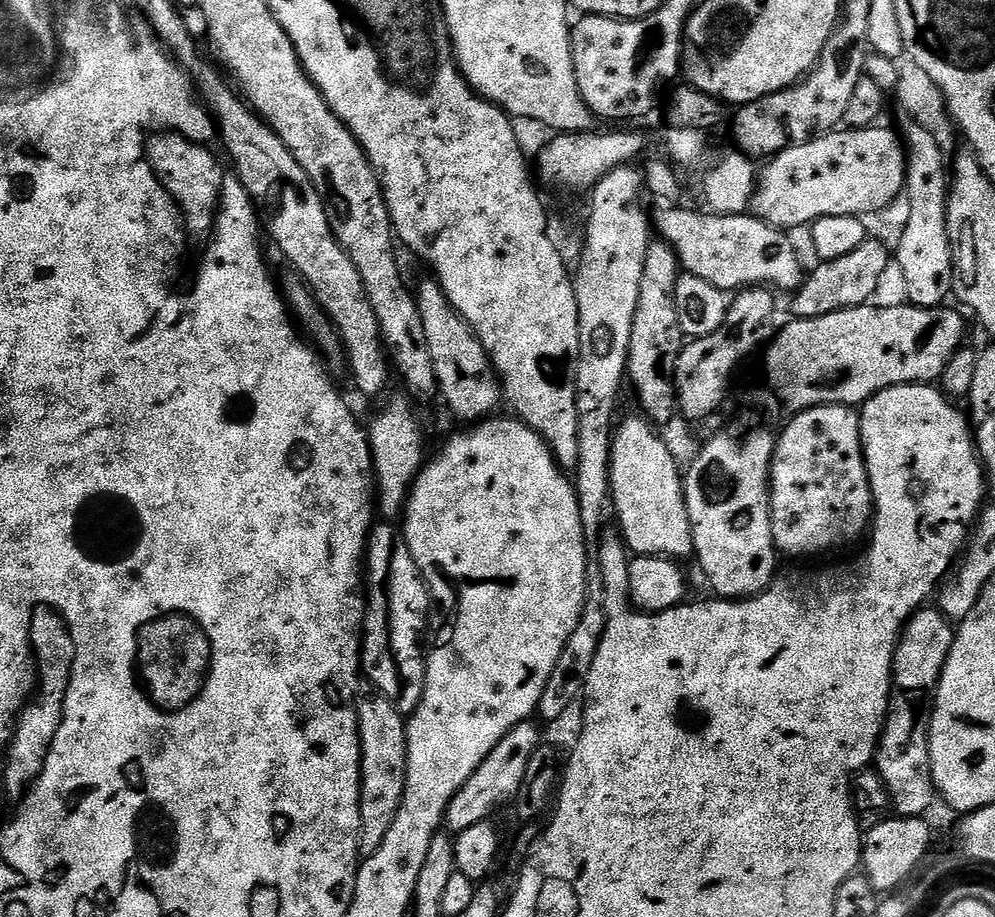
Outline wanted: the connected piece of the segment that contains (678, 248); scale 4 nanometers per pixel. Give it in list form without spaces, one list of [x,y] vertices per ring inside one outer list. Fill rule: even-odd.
[[[665,207],[665,212],[654,216],[654,228],[659,239],[675,250],[684,272],[694,274],[729,294],[761,286],[772,290],[781,288],[792,294],[804,283],[806,268],[800,265],[800,256],[787,231],[770,226],[751,214],[721,216],[708,210],[691,212],[682,207]]]

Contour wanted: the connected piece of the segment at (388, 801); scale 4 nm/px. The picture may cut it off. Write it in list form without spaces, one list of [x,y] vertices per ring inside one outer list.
[[[368,697],[356,706],[360,722],[360,847],[365,857],[373,856],[390,830],[390,822],[406,790],[408,777],[408,725],[402,715],[386,697],[378,700]]]

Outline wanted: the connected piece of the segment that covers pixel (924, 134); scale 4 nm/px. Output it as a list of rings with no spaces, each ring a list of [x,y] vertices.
[[[917,122],[902,132],[908,157],[906,191],[912,199],[910,220],[894,249],[894,264],[905,278],[909,304],[918,308],[939,308],[952,292],[952,243],[948,237],[948,189],[950,172],[944,169],[946,154],[930,131]]]

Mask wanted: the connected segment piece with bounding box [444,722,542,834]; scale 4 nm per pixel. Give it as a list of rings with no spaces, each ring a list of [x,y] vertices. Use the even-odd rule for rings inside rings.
[[[525,722],[510,729],[502,738],[502,742],[494,746],[492,753],[482,762],[482,766],[474,770],[466,786],[462,786],[458,794],[454,794],[448,812],[444,815],[447,831],[458,834],[462,830],[470,830],[470,826],[488,820],[491,812],[495,808],[502,807],[507,800],[508,803],[515,801],[516,795],[520,793],[522,782],[526,778],[526,768],[530,766],[530,758],[534,758],[534,754],[541,747],[540,732],[532,722]]]

